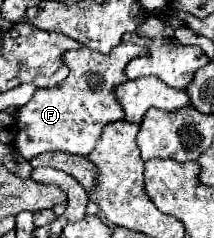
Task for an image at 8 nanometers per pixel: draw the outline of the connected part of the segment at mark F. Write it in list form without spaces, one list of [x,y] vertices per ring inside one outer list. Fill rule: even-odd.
[[[120,43],[106,55],[86,47],[66,51],[62,61],[70,69],[68,77],[54,89],[38,89],[34,97],[20,107],[20,117],[16,121],[16,147],[20,155],[30,161],[44,151],[66,151],[76,155],[92,153],[102,129],[124,117],[122,107],[114,97],[114,87],[126,81],[126,63],[142,53],[144,49],[134,43]]]

